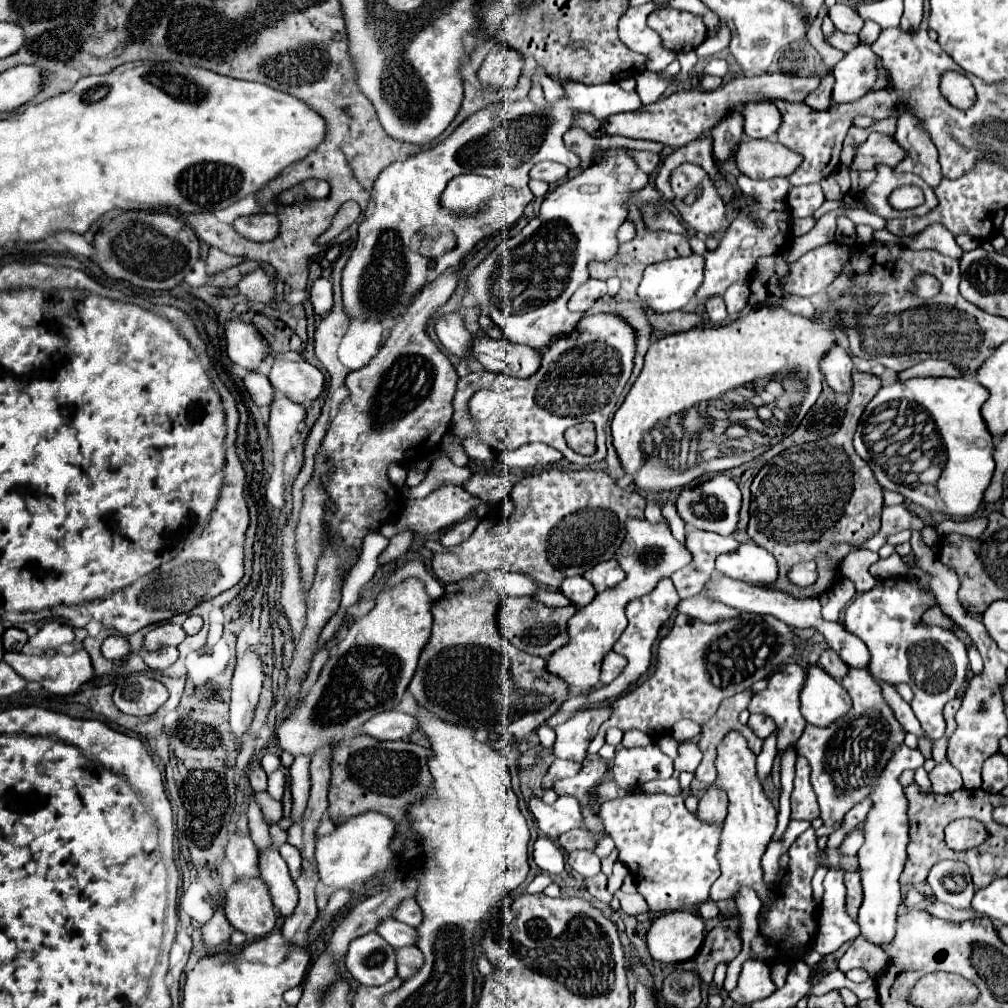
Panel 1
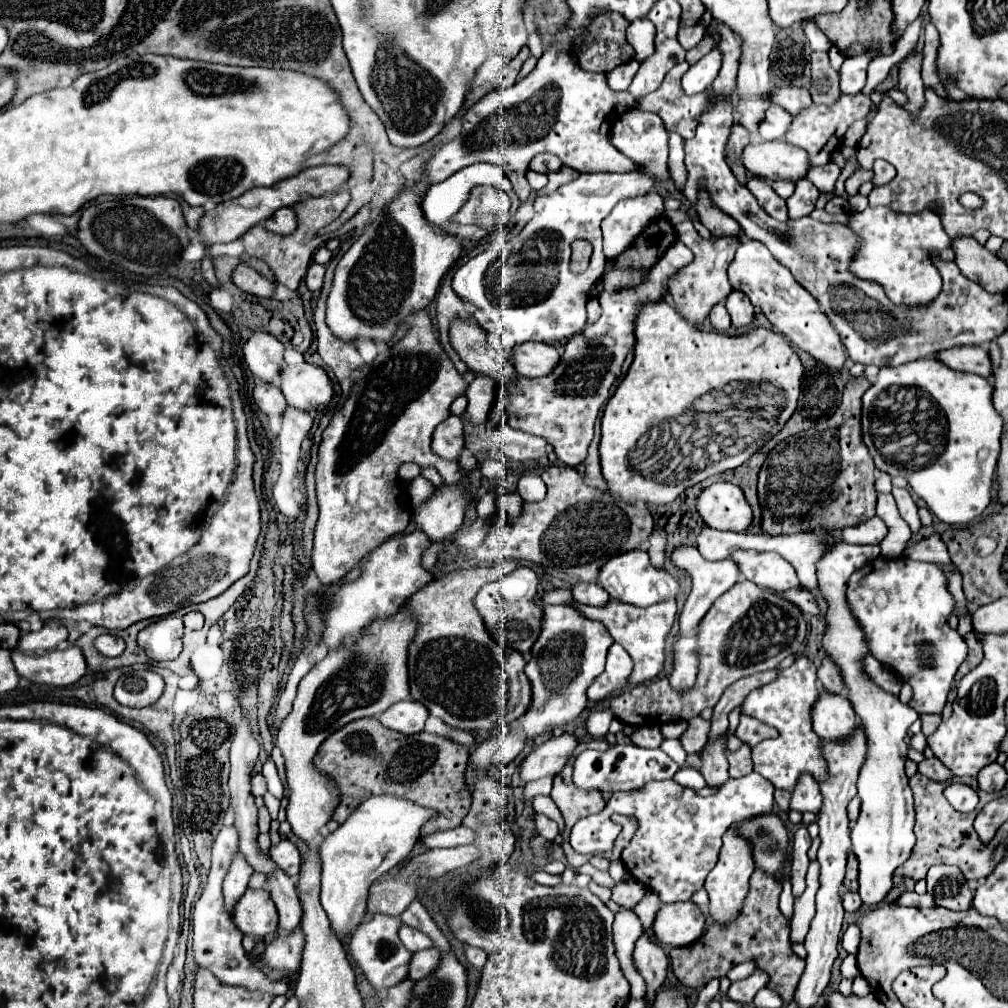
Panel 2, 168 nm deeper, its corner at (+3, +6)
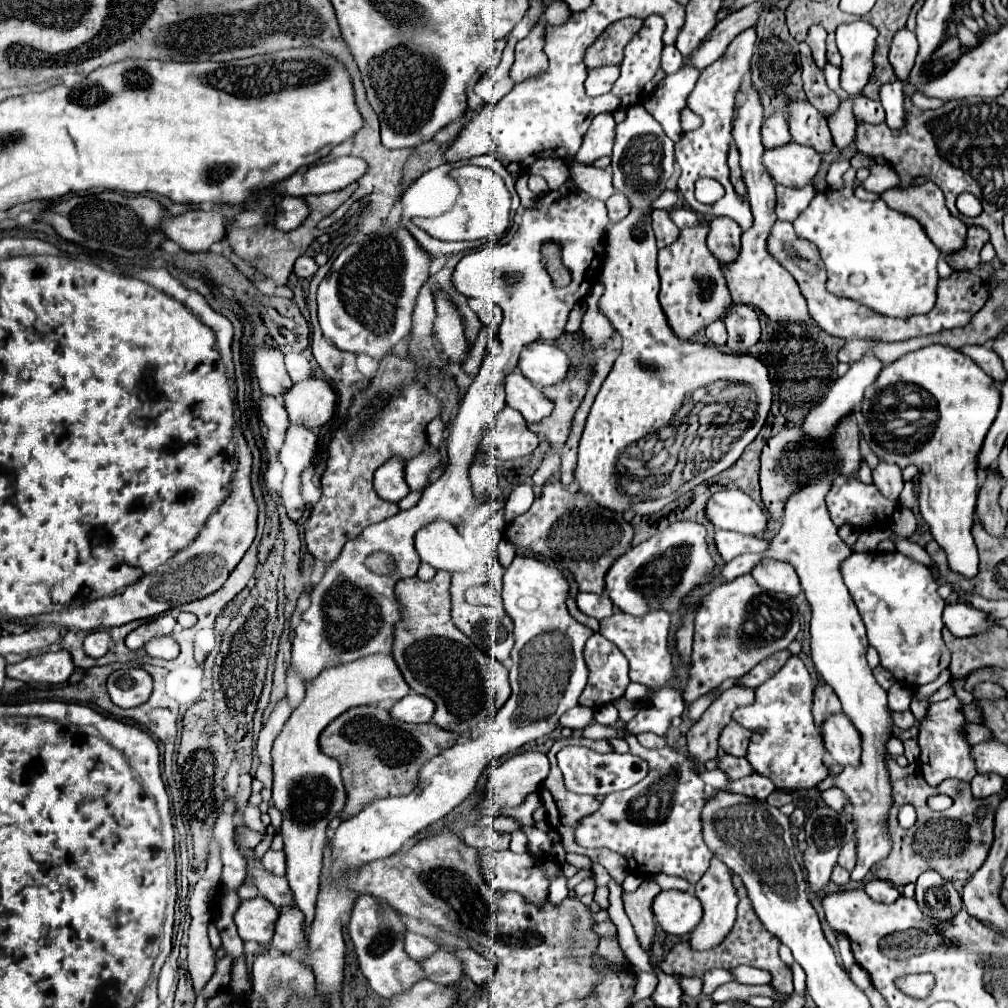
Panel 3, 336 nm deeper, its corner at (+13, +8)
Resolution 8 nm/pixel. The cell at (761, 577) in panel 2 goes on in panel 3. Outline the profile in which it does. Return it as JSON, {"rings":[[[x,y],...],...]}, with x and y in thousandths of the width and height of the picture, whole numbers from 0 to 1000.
{"rings":[[[760,554],[760,556],[756,556],[756,560],[752,560],[752,563],[746,563],[744,569],[760,585],[778,587],[780,591],[792,591],[796,587],[794,575],[792,575],[788,563],[780,558]]]}

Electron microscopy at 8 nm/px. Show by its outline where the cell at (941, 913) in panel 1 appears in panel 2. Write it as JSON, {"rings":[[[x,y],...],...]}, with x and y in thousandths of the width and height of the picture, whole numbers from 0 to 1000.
{"rings":[[[895,885],[893,891],[889,893],[893,899],[927,899],[925,891],[921,887],[909,887],[909,885]]]}

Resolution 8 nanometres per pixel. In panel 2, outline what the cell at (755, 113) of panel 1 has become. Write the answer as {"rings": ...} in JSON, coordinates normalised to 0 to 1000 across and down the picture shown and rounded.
{"rings":[[[766,103],[762,107],[758,121],[754,123],[752,135],[754,135],[754,139],[774,139],[784,129],[784,123],[786,123],[786,113],[782,113],[778,107]]]}

